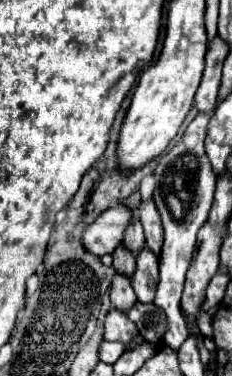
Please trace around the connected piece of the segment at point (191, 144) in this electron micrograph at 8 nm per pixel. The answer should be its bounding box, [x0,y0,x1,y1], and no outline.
[153,110,215,352]

